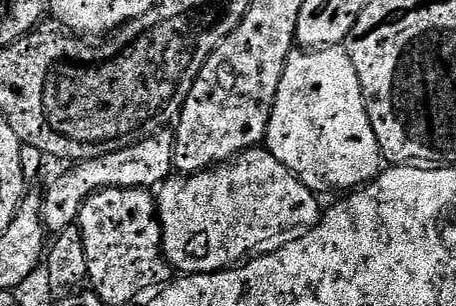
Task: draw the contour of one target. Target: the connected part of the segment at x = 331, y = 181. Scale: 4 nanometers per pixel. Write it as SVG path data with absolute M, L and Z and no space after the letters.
M328 47L326 49L313 49L310 51L293 51L289 55L289 59L285 63L285 71L281 75L281 87L277 87L277 99L273 103L273 111L269 119L265 148L272 153L297 180L305 183L305 187L309 187L317 195L324 195L323 193L339 193L342 189L354 191L358 189L360 185L365 185L368 181L374 181L375 178L379 176L381 172L381 154L379 152L379 144L377 143L377 135L373 135L373 127L369 123L369 115L365 107L361 83L357 79L357 67L353 67L346 48Z

